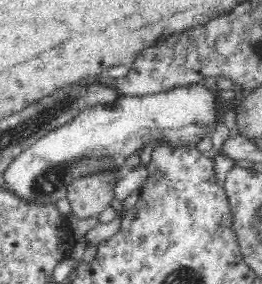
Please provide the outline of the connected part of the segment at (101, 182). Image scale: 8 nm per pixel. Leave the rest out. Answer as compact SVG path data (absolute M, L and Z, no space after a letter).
M120 167L83 173L83 176L73 178L67 184L65 194L71 215L79 219L97 218L110 206L117 180L122 177Z

